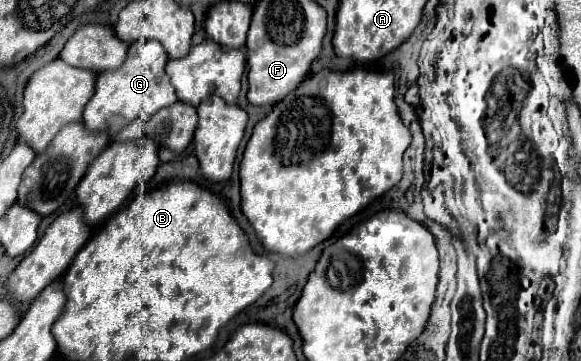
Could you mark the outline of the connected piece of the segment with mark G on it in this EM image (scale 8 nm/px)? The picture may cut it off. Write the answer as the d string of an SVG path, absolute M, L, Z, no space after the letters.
M136 41L128 49L126 61L114 69L114 71L104 71L96 79L96 93L88 101L84 109L84 125L88 131L104 131L108 135L120 133L130 121L142 119L148 121L156 111L162 107L168 107L178 101L176 91L170 83L170 77L166 75L166 49L158 41Z

